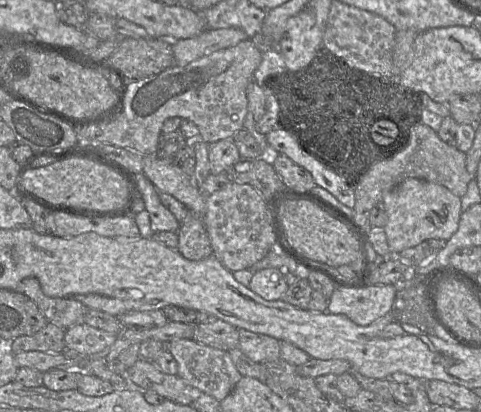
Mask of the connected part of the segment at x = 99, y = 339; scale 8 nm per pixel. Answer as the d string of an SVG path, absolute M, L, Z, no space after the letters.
M77 323L65 329L65 349L70 353L89 356L104 350L114 343L115 334Z

